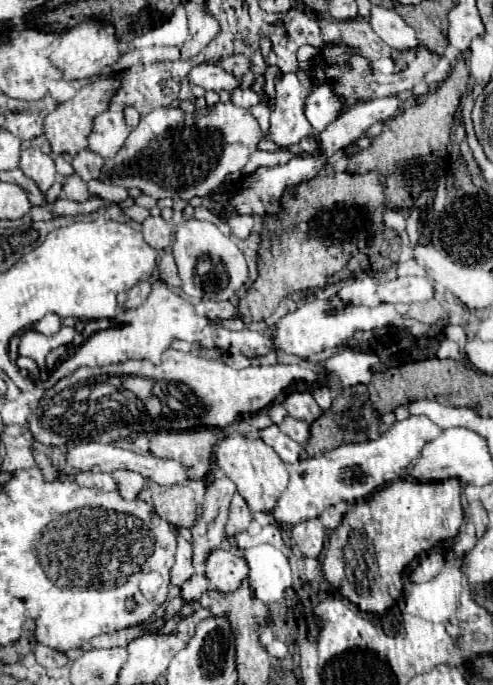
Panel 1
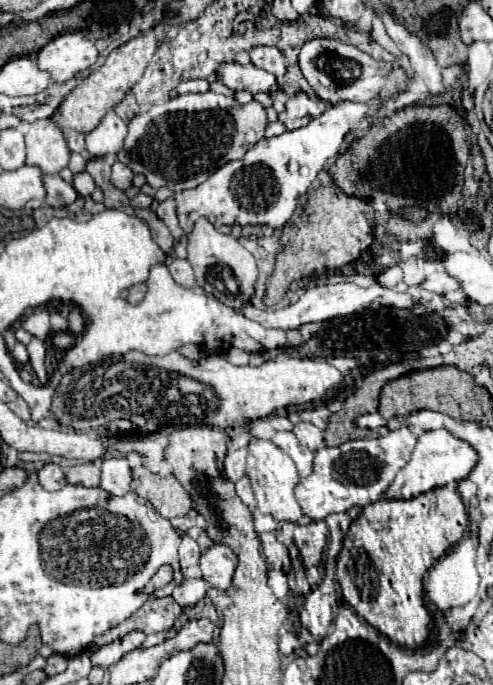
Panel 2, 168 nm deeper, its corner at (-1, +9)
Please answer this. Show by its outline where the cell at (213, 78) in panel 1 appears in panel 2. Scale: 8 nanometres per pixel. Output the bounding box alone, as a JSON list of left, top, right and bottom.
[216,63,280,93]

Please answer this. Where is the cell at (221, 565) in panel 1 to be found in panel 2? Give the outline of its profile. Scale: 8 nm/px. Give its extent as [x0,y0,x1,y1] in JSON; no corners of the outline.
[200,545,236,589]

